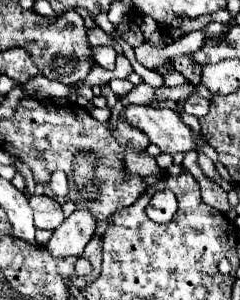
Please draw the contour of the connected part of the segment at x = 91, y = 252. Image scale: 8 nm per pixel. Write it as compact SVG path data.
M93 236L91 242L85 246L85 252L83 254L91 260L91 266L93 266L91 274L85 276L85 278L95 280L99 276L99 272L101 272L101 236Z

